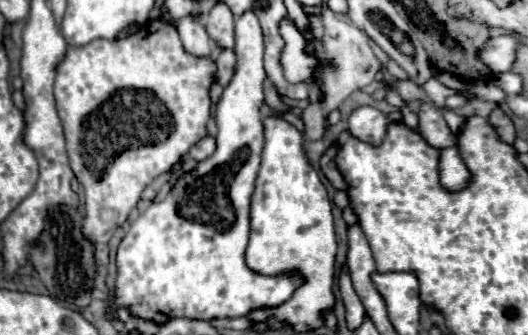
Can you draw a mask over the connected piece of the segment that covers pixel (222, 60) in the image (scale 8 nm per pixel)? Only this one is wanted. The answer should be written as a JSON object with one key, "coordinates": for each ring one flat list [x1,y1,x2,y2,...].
{"coordinates":[[222,49,214,63,216,63,216,69,218,69,218,73,216,73,216,81,218,81,218,85,226,87,228,81,230,81,230,77,232,77,232,73,234,73,234,63,236,63,236,55,234,55,234,51,232,51,232,49,230,49,230,51]]}

